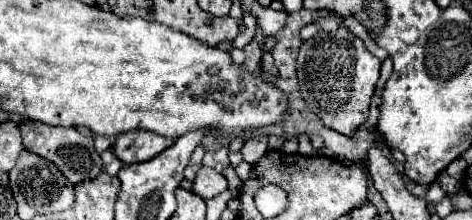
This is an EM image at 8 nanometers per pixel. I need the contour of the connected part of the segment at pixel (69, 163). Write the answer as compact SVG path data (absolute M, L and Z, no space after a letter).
M21 121L19 129L23 135L23 147L31 153L43 155L45 159L51 159L73 185L83 181L93 181L101 175L103 161L93 147L93 137L81 135L75 127L51 127L39 121Z

